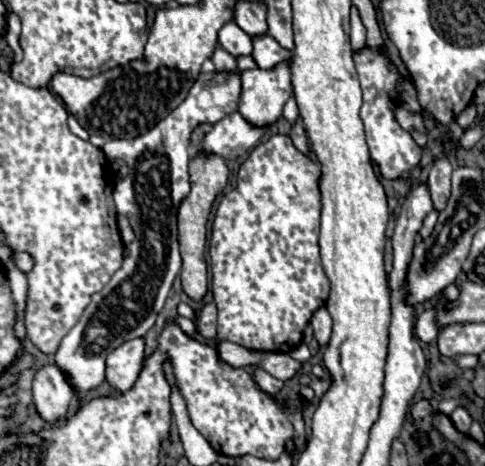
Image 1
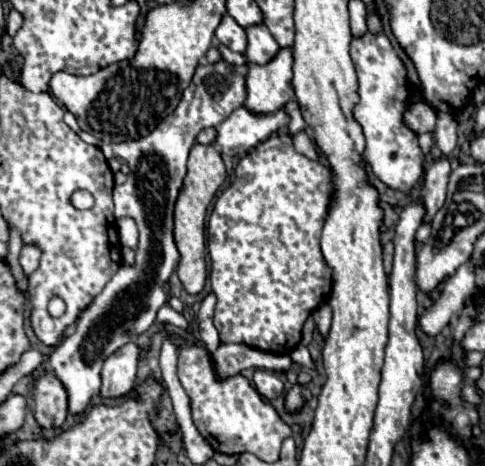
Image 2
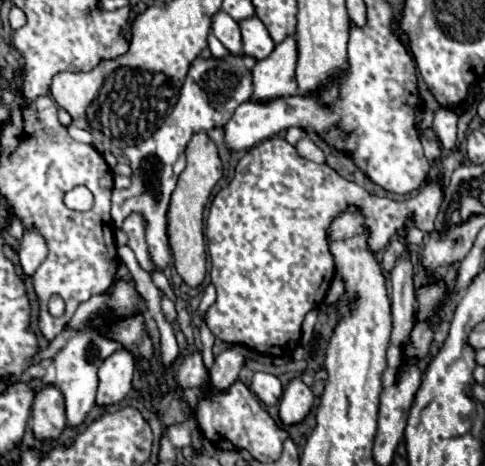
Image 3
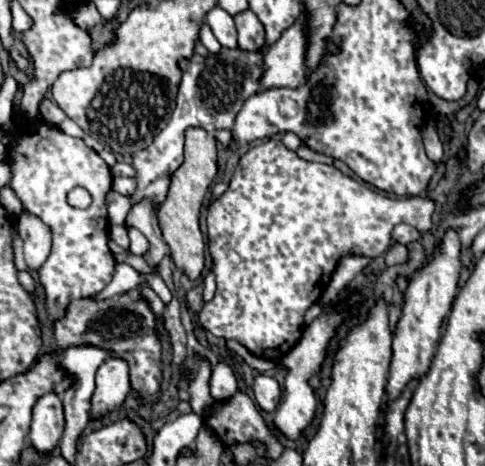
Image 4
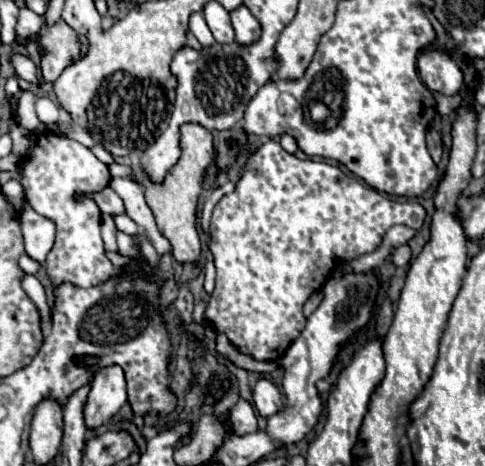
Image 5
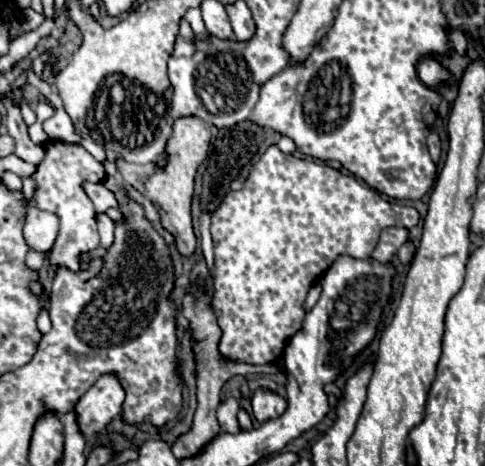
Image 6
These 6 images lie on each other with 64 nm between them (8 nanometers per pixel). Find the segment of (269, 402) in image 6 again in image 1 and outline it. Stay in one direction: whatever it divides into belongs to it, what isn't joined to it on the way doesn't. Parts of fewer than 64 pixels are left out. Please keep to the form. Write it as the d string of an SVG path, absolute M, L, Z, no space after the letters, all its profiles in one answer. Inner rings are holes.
M256 368L256 374L254 374L254 380L256 384L260 386L262 392L266 392L268 396L276 396L280 390L282 390L282 382L274 376L270 376L268 372L264 372L262 368Z

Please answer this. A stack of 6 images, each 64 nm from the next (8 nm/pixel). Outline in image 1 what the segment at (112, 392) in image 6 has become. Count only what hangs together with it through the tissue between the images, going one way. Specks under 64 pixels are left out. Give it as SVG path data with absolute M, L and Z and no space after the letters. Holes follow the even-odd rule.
M136 338L118 346L106 358L106 382L116 392L126 392L136 382L142 370L144 338Z

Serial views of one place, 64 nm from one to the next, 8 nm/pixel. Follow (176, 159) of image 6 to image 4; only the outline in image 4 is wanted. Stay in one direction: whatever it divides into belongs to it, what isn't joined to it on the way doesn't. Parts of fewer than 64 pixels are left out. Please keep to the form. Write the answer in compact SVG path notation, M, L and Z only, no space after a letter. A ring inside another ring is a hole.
M188 128L186 142L184 142L184 162L172 174L170 188L168 188L164 202L156 206L158 226L162 232L162 238L170 246L170 256L174 264L192 280L200 278L202 268L204 268L204 238L200 232L198 216L200 216L204 194L216 176L216 158L218 156L216 156L214 136L202 128Z

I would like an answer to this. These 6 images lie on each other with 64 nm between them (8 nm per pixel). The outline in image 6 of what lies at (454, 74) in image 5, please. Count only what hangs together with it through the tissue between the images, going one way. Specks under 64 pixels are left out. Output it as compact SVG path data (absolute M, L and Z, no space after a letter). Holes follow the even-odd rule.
M422 60L418 64L418 76L424 84L436 88L440 82L450 82L450 76L448 76L448 70L438 62L438 60Z

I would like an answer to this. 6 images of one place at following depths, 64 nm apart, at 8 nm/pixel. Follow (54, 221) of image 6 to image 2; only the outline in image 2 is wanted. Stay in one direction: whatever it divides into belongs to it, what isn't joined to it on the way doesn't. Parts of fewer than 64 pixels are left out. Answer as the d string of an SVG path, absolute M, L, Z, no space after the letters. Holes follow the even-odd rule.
M24 244L24 246L22 246L20 266L22 266L22 270L24 270L26 276L30 276L30 274L36 270L36 266L40 264L40 254L42 254L40 248L34 246L34 244Z

